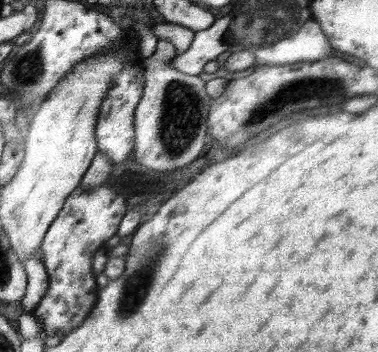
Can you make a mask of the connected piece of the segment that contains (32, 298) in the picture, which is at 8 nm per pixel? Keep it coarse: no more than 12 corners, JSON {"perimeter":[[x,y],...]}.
{"perimeter":[[35,256],[23,263],[27,274],[24,311],[38,306],[50,277]]}

